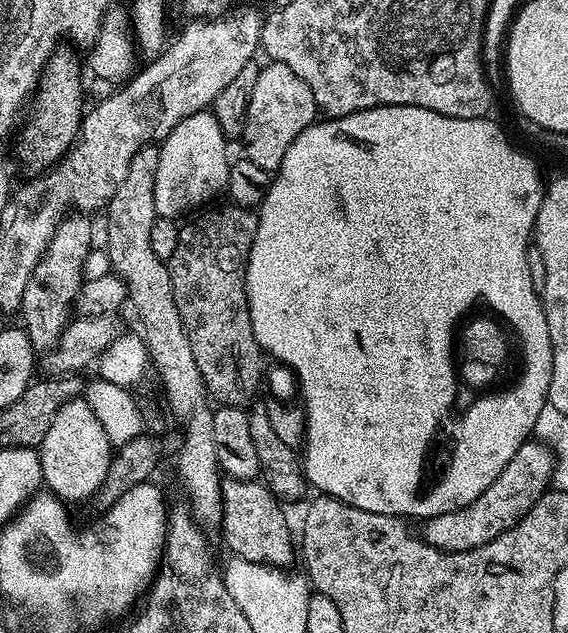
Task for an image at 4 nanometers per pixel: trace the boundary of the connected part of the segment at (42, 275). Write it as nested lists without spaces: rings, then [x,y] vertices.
[[[64,216],[63,222],[55,228],[55,234],[45,255],[37,263],[33,275],[29,275],[29,287],[25,287],[21,306],[21,325],[27,330],[36,354],[42,355],[52,349],[72,320],[73,310],[79,300],[79,291],[83,288],[85,259],[93,248],[91,221],[87,217],[90,216]]]

